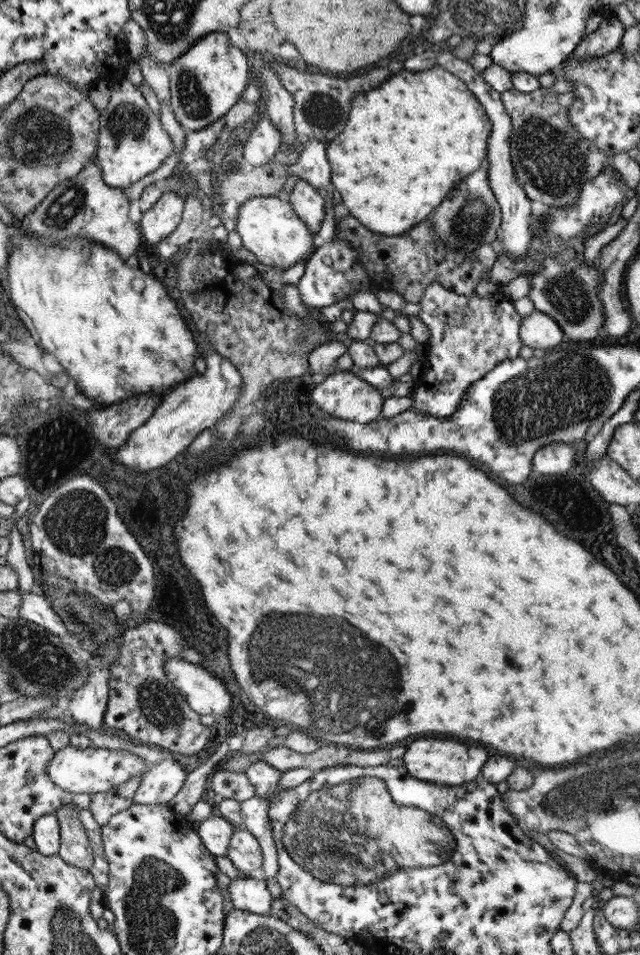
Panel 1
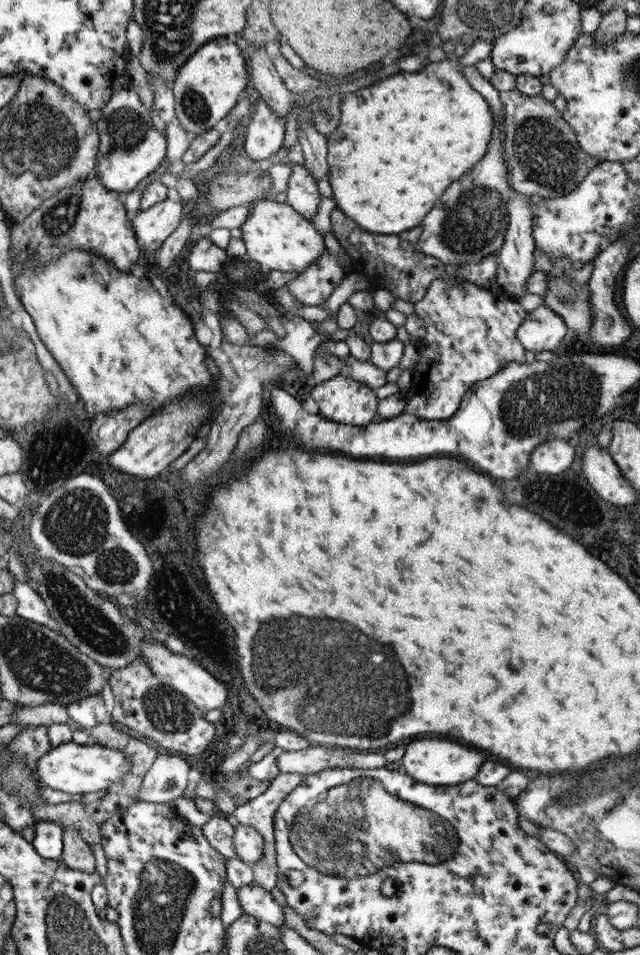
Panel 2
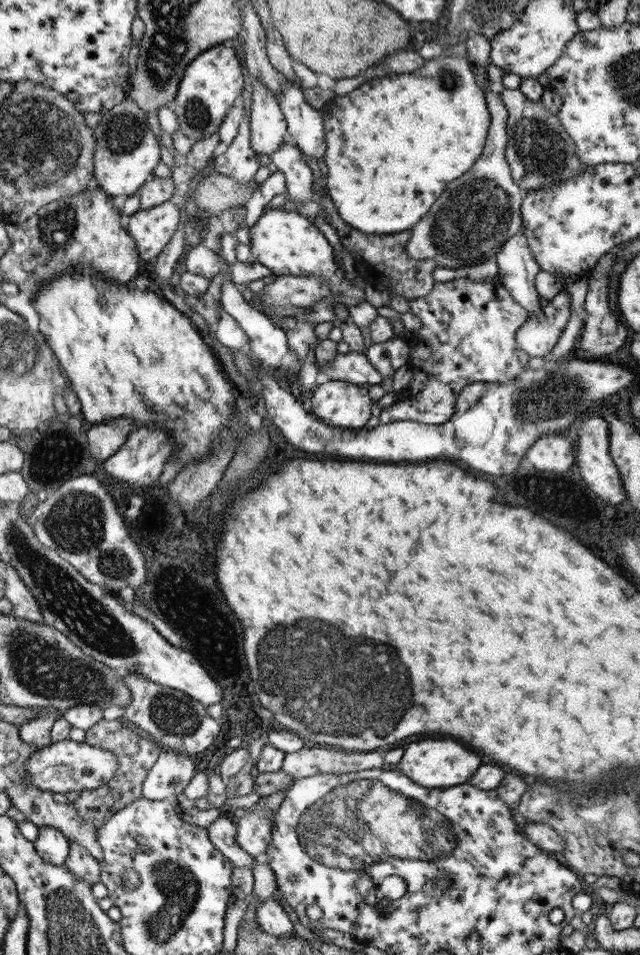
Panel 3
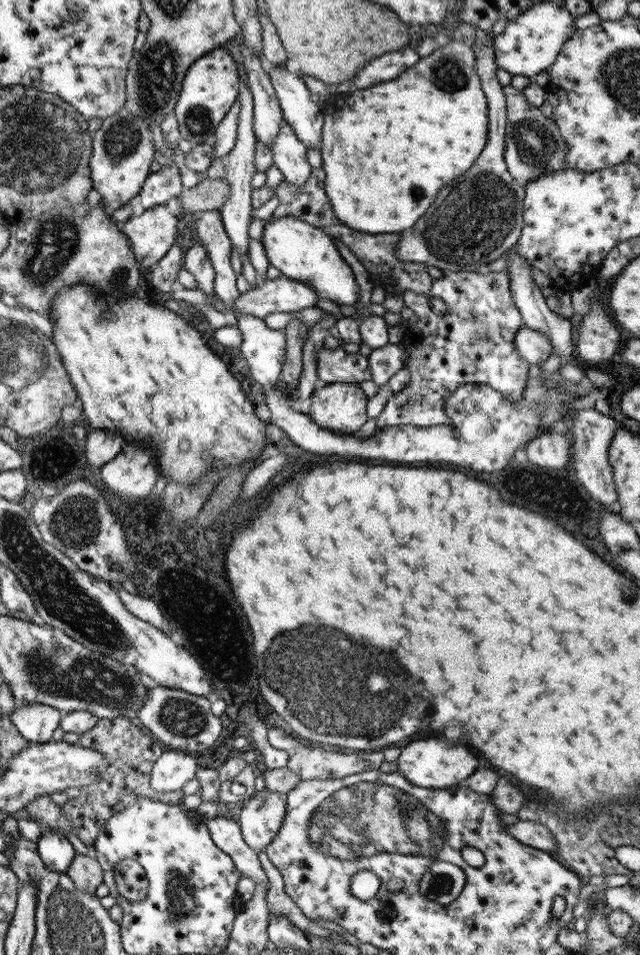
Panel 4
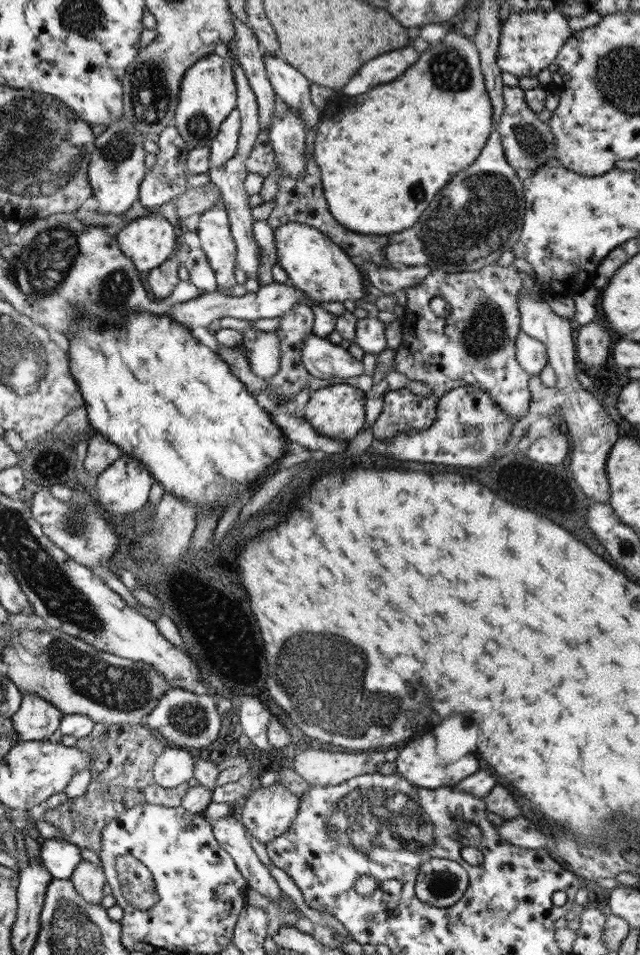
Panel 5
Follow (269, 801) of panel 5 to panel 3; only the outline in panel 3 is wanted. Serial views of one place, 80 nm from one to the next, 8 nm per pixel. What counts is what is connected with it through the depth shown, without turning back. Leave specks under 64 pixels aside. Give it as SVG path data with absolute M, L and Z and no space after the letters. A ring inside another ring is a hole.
M254 810L239 819L236 825L235 841L241 851L255 859L261 859L270 845L272 822L275 821L275 810Z

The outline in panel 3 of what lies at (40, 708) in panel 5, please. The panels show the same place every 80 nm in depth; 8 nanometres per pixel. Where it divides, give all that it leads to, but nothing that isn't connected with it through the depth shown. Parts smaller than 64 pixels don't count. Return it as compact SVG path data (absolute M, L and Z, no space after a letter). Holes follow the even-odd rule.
M43 708L42 714L37 714L31 721L25 721L17 726L19 738L33 749L50 745L50 730L53 721L62 717L62 712L53 708Z

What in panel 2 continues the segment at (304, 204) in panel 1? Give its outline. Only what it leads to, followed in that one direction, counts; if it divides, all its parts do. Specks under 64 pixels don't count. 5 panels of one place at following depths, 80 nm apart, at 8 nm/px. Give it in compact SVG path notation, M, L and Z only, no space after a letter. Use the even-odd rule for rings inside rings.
M288 161L278 162L292 168L286 183L285 204L301 217L312 220L323 201L316 189L316 181L303 165L289 164Z

